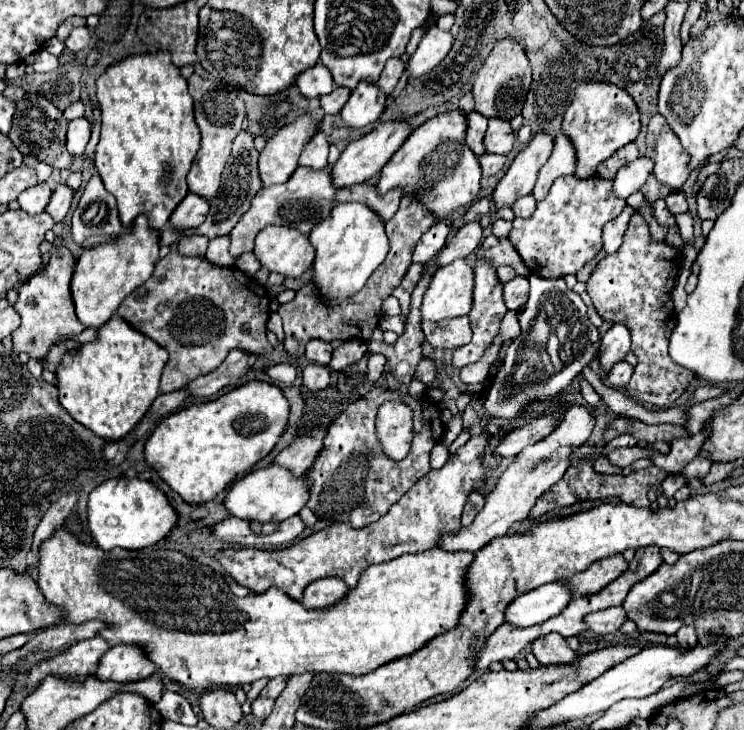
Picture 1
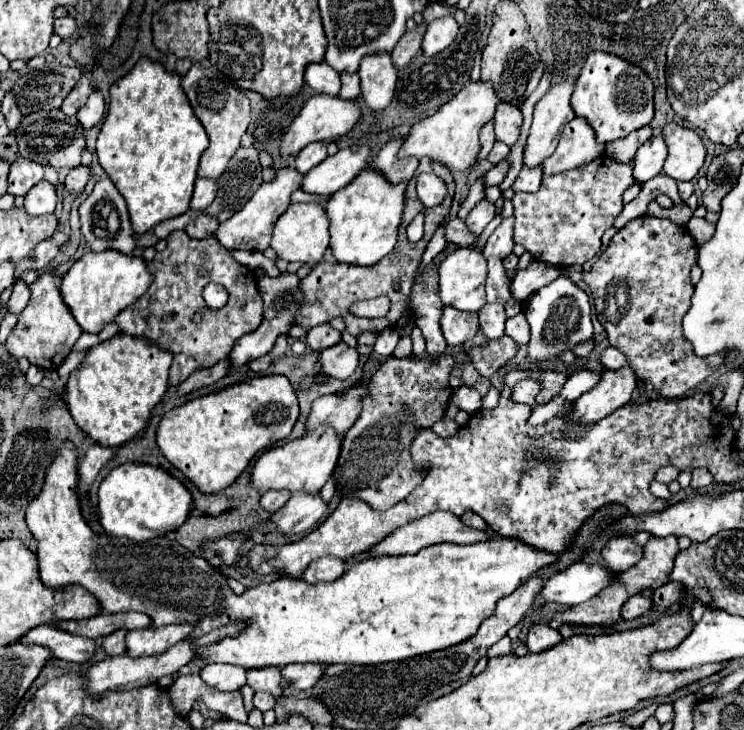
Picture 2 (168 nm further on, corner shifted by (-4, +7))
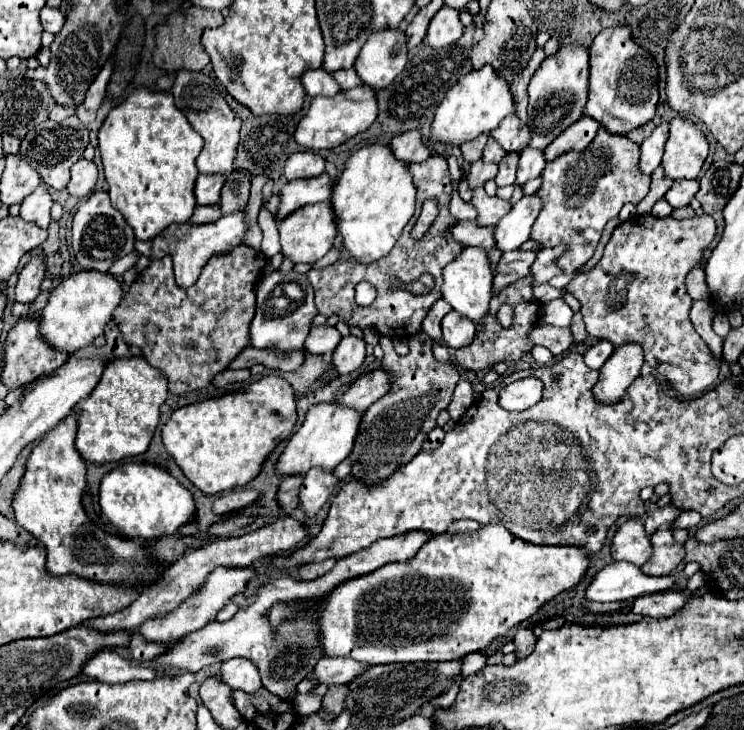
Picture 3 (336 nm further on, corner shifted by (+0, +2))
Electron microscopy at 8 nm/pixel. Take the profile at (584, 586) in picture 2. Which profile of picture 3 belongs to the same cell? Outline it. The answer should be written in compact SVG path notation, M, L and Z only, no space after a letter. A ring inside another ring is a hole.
M614 562L596 574L592 584L586 588L586 598L596 602L634 600L644 594L672 590L674 586L676 578L672 574L648 576L630 562Z

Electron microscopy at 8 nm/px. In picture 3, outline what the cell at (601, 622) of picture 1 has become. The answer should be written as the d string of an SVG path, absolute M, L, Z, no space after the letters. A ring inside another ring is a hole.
M676 590L640 596L632 604L632 612L640 616L650 616L650 618L668 618L680 612L688 604L688 598L690 596L684 596L682 592L676 592Z

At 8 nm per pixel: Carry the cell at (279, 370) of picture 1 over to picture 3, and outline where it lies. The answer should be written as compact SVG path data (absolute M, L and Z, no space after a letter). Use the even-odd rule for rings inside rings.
M224 370L224 372L218 372L214 378L212 378L212 384L214 386L226 386L226 384L232 384L232 382L242 382L242 380L248 380L250 378L250 370Z

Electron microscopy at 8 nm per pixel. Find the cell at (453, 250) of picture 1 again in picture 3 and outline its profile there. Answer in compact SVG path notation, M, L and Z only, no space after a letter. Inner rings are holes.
M476 188L474 194L472 194L472 204L474 208L478 210L478 222L482 226L492 226L492 224L497 224L512 208L510 200L502 200L502 198L492 198L484 192L484 188Z

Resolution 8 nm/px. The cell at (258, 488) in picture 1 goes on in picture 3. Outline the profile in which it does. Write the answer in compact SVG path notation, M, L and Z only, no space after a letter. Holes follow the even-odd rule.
M336 402L314 404L306 412L306 418L304 418L300 430L288 442L284 454L280 456L280 462L278 462L276 470L282 476L306 474L314 466L322 466L326 470L334 470L352 452L356 430L360 426L360 418L362 418L362 414L358 410L340 406Z

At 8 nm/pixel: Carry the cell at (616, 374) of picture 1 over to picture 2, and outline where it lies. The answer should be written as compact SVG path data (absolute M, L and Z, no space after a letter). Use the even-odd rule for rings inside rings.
M608 347L608 349L602 353L600 363L602 363L606 369L622 369L622 367L628 365L628 357L624 357L624 353L620 353L616 347Z

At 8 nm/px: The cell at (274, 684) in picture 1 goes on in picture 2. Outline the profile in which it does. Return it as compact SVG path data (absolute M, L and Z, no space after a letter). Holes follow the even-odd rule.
M300 663L300 665L286 665L280 669L280 673L294 689L306 691L320 679L322 669L324 665L318 663Z

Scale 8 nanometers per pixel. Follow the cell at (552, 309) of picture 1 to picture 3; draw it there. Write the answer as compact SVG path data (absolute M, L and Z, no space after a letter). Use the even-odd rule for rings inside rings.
M560 298L560 300L552 300L548 304L542 304L540 308L540 320L538 324L552 324L552 326L560 326L560 328L570 328L572 322L572 308Z

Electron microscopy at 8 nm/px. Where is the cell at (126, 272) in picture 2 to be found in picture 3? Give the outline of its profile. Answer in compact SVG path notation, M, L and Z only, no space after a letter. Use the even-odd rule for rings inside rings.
M80 270L64 278L52 290L48 304L40 314L40 334L54 350L74 354L76 350L90 346L96 336L104 334L104 328L112 318L114 308L120 304L120 298L122 284L114 276L94 270Z

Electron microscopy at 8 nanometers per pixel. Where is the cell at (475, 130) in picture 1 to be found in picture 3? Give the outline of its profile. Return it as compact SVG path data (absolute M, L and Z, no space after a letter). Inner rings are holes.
M482 134L482 136L478 136L476 140L472 140L472 142L466 142L466 144L460 144L460 150L462 150L462 156L464 156L464 160L466 162L476 162L476 160L480 160L482 158L482 148L484 148L484 144L486 144L486 140L488 140L488 136L486 134Z

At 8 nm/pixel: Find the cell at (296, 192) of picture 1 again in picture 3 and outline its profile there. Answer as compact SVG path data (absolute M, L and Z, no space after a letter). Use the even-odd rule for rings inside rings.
M236 212L236 214L228 214L218 218L212 224L194 224L194 222L186 222L186 224L172 224L168 226L168 230L160 232L154 240L152 240L152 254L150 260L158 260L162 256L170 256L174 262L174 278L176 284L186 288L192 286L202 268L208 264L208 260L212 256L220 256L220 254L228 254L232 252L232 248L240 246L244 240L244 232L246 232L246 224L244 224L244 212Z

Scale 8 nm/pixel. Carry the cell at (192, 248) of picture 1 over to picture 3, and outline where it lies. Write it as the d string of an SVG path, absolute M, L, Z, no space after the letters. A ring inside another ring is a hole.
M212 204L212 206L196 206L194 214L192 214L192 222L196 224L208 224L208 222L216 222L216 218L220 218L220 204Z

